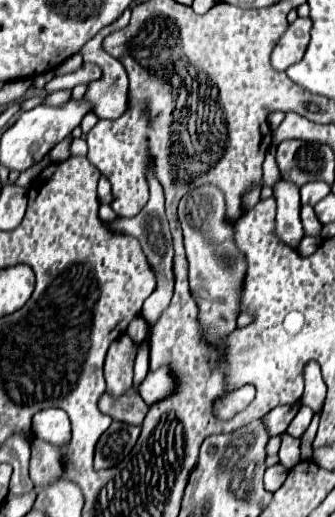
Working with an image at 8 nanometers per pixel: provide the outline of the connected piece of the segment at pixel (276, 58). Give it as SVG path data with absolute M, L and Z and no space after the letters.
M297 19L291 23L291 29L279 39L271 53L271 67L275 71L285 71L289 65L303 59L305 49L309 45L309 31L311 31L311 19Z

